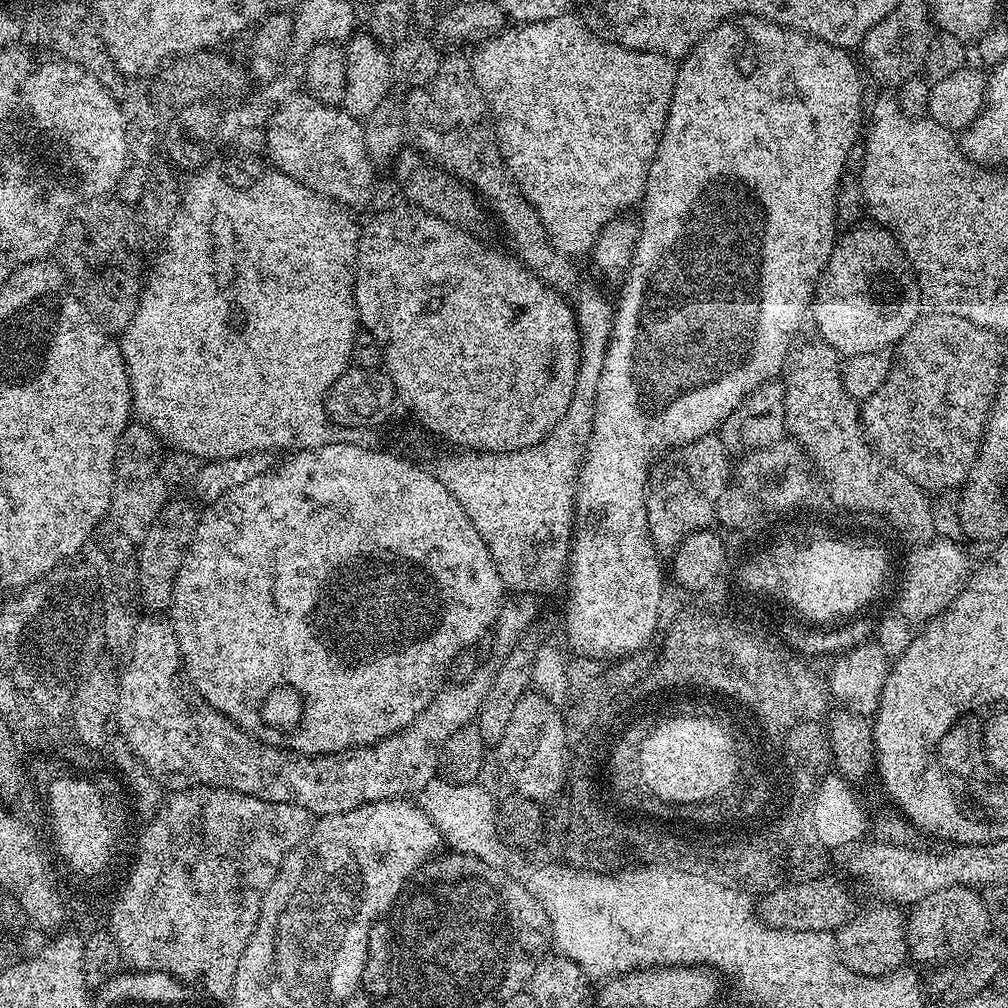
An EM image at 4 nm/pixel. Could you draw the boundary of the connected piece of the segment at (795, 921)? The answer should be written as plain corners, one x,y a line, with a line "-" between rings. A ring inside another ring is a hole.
817,878
801,884
791,884
776,889
775,895
767,899
761,898
758,911
760,919
769,928
784,930
814,930
815,932
836,932
850,918
855,916
858,905
852,901
852,896
836,880

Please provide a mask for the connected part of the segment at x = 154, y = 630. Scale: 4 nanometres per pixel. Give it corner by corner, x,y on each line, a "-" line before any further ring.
160,614
141,615
138,626
134,630
134,642
126,653
126,659
128,659
128,665
126,665
125,668
123,665
122,671
120,672
120,693
118,694
118,722
120,723
120,727
118,732
122,737
123,743
127,744
133,754
144,763
144,768
158,781
161,789
179,790
182,788
195,788
197,786
202,788
229,788
235,792
250,794
254,798
262,798
266,802
286,802
290,806
302,806
316,818
329,816
330,814
342,814
346,810
354,810
358,806
373,804
379,800
395,800
397,798
408,798
413,794
419,794
430,781
437,779
440,766
440,751
446,742
446,738
450,738
450,734
454,734
454,730
462,730
462,726
466,726
475,721
478,710
480,709
480,703
486,694
486,690
490,686
493,674
491,667
480,668
469,680
464,680
461,684
454,685
453,688
451,688
451,686
445,687
434,697
432,704
426,706
426,710
422,710
422,714
418,714
418,718
414,718
414,722
410,722
405,728
398,730
393,736
387,736
384,740
379,740
377,744
367,744
364,748
352,748
349,752
334,752
331,756
301,756
300,753
291,751
287,747
284,747
284,749
276,744
264,744
260,740
256,740
249,732
243,732
233,720
226,718
218,710
214,710
214,706
207,704
201,696
196,695
195,691
189,690
186,687
184,664
180,661
178,638
174,634
174,626
172,625
171,619
165,618

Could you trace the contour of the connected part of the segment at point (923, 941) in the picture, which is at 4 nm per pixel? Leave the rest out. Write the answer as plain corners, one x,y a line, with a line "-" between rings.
963,886
938,890
911,905
908,917
908,955
927,966
939,966
959,956
990,932
988,911
979,891

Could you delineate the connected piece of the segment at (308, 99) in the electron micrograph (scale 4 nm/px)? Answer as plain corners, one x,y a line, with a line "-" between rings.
307,94
299,95
293,100
286,102
284,100
268,119
266,156
271,167
275,171
284,172
290,178
302,182
310,190
325,196
327,200
333,200
336,204
343,204
349,210
366,207
368,199
372,196
374,165
366,150
363,123
355,120
349,112
344,111
343,107
323,104

